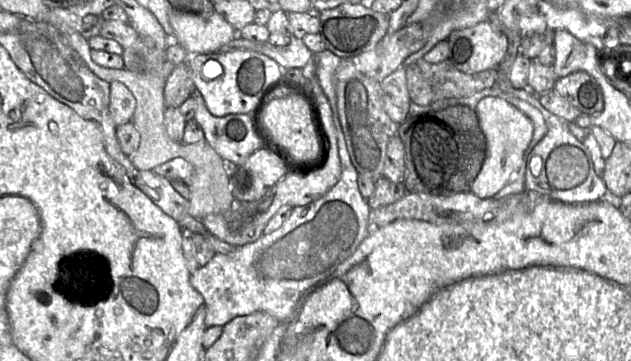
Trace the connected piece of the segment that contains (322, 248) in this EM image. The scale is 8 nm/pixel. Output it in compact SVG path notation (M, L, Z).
M324 50L314 53L308 63L302 68L302 74L307 80L306 86L309 85L310 79L314 76L317 77L330 103L341 164L340 179L321 198L307 205L294 207L288 219L274 232L267 235L262 234L256 241L236 247L233 252L215 253L205 266L199 267L195 273L190 275L191 286L205 300L205 325L207 328L216 325L224 326L235 317L249 315L257 311L266 312L279 322L289 319L296 310L298 302L304 293L319 281L328 277L340 263L350 257L372 231L369 223L370 208L359 192L357 185L358 173L351 163L345 138L337 119L334 74L341 60L341 58L335 56L330 51Z

